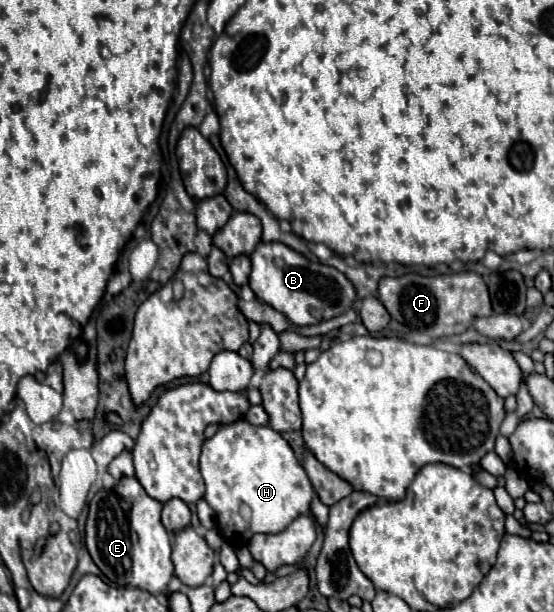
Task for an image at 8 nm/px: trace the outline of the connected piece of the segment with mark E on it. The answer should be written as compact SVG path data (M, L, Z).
M121 478L115 488L99 490L91 498L87 528L85 528L85 544L93 562L109 578L109 582L117 586L135 586L151 592L153 596L167 596L167 586L173 576L169 534L161 524L161 504L147 496L147 492L141 488L137 478Z

